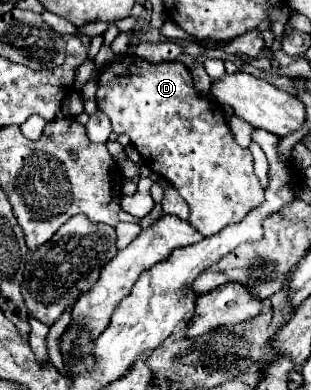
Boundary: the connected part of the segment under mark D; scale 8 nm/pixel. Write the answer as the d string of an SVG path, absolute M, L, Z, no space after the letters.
M122 56L100 68L98 110L102 110L116 134L128 134L144 164L166 178L190 206L190 224L202 236L212 236L232 222L240 222L252 206L264 200L264 188L254 174L248 148L236 144L222 106L194 88L190 70L178 62L148 62Z

